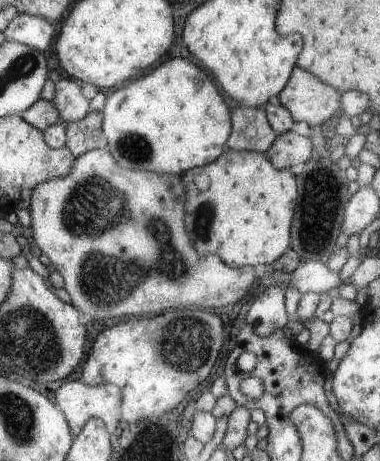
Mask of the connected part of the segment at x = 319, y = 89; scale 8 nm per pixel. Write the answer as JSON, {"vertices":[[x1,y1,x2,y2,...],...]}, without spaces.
{"vertices":[[296,66,289,82,277,96,294,121,306,122,313,127,317,124,322,125,340,112,341,93,310,71]]}

